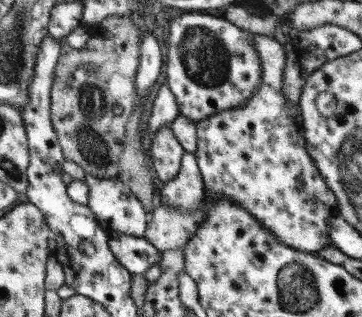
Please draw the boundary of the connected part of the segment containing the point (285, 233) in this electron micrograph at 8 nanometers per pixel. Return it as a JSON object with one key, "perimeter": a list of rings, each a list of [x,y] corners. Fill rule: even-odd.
{"perimeter":[[[254,36],[263,60],[263,86],[247,106],[221,111],[197,122],[199,138],[195,156],[204,178],[206,197],[200,209],[194,211],[170,205],[154,210],[146,239],[161,251],[185,249],[220,198],[236,201],[252,212],[280,242],[290,247],[318,253],[334,244],[330,221],[341,216],[340,201],[307,150],[300,105],[290,108],[286,92],[286,47],[272,36]]]}

